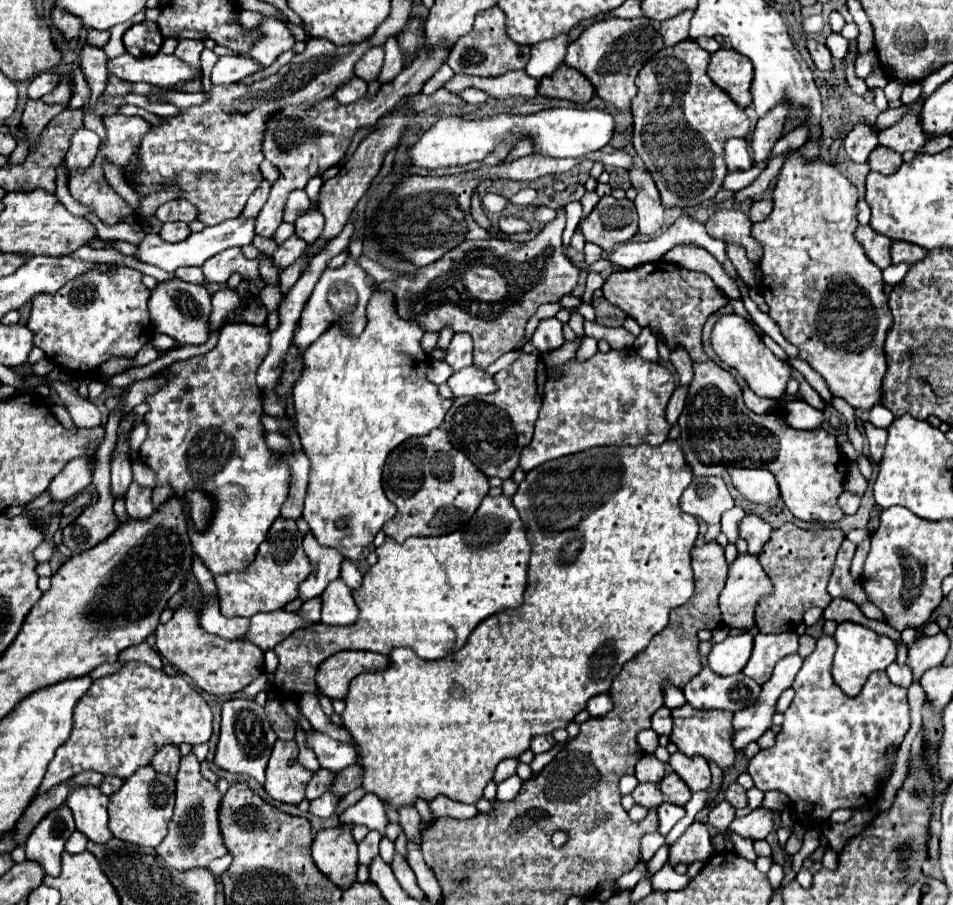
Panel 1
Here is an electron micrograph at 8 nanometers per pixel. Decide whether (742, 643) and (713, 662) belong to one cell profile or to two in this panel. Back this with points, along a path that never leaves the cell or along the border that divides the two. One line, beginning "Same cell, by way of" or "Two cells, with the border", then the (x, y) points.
Same cell, by way of (729, 659)

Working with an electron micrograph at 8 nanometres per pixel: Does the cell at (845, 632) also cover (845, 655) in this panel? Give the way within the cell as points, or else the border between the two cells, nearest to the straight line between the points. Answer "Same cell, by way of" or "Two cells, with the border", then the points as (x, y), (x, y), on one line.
Same cell, by way of (854, 646)

